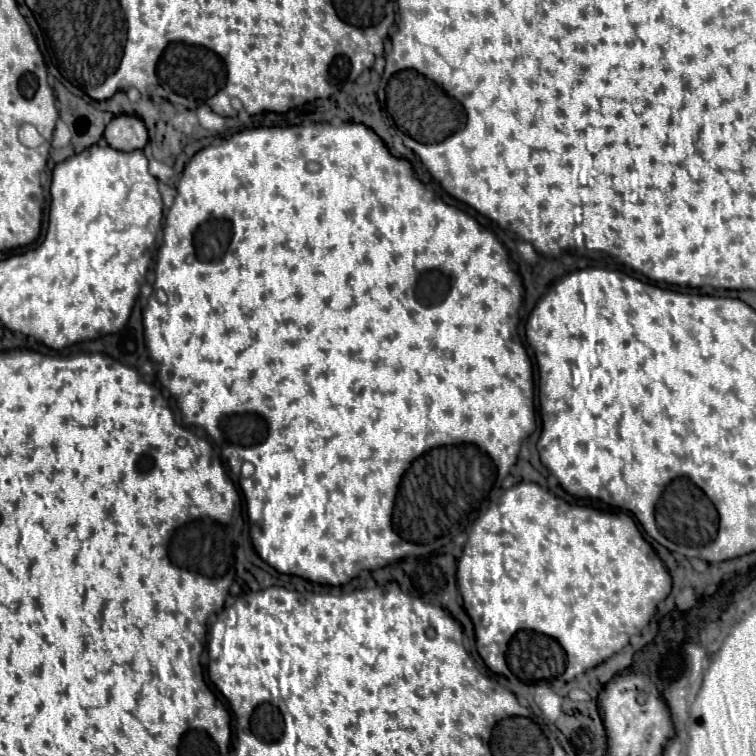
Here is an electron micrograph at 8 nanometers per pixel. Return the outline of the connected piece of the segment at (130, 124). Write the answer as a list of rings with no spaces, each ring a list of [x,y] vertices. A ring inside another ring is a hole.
[[[118,115],[110,121],[104,131],[104,139],[112,149],[118,151],[138,151],[148,143],[148,133],[144,123],[134,115]]]

